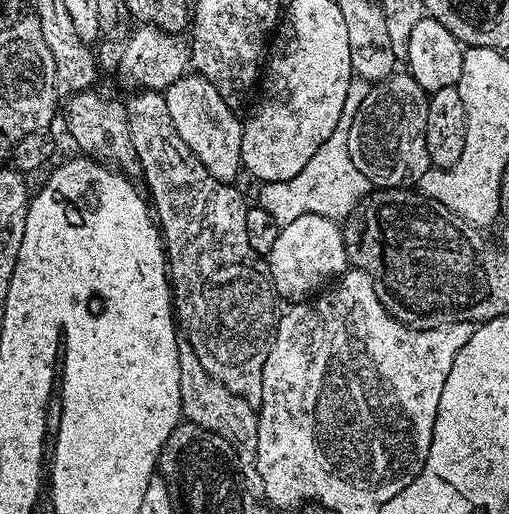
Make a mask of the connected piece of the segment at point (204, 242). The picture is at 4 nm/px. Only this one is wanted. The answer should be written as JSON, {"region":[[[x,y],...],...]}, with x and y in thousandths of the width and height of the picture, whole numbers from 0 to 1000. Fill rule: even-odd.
{"region":[[[273,175],[253,189],[250,204],[244,204],[251,253],[273,331],[283,333],[283,352],[291,358],[289,374],[303,401],[303,420],[318,447],[334,553],[342,564],[342,617],[358,642],[360,661],[379,677],[389,706],[411,732],[497,792],[509,790],[515,776],[515,714],[534,673],[534,654],[542,648],[546,580],[525,506],[503,492],[499,481],[491,481],[491,465],[483,457],[489,393],[479,393],[462,358],[420,348],[420,340],[397,325],[381,294],[358,278],[358,263],[350,263],[342,232],[334,232],[320,179]]]}

